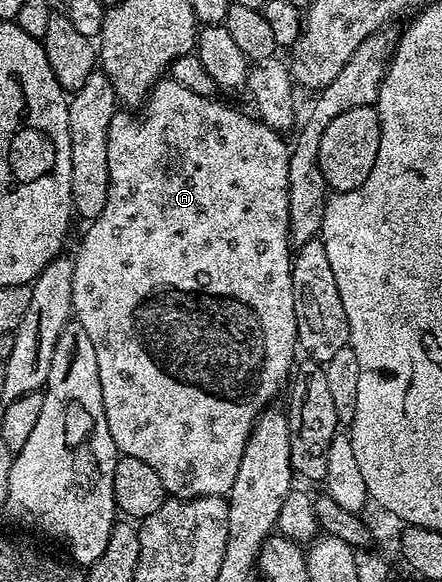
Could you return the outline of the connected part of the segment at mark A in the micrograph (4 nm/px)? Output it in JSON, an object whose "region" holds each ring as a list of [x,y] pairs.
{"region":[[[163,78],[154,85],[150,91],[144,107],[141,109],[142,116],[134,116],[133,111],[119,110],[112,118],[112,126],[108,126],[108,202],[104,202],[104,210],[92,221],[89,221],[86,233],[82,236],[82,241],[78,244],[78,252],[73,253],[74,269],[72,270],[72,306],[73,315],[77,323],[88,330],[88,338],[92,338],[92,346],[96,346],[96,366],[100,374],[100,394],[104,394],[104,414],[108,418],[108,434],[112,434],[112,442],[116,442],[119,453],[123,456],[138,458],[141,462],[146,462],[152,466],[153,470],[160,476],[160,480],[166,487],[167,493],[171,497],[180,500],[191,500],[197,496],[221,496],[225,497],[232,490],[232,482],[236,482],[236,470],[240,470],[240,458],[244,458],[244,446],[248,442],[250,432],[254,429],[254,424],[268,406],[274,400],[274,395],[278,391],[287,387],[292,376],[292,369],[295,367],[294,348],[299,347],[298,327],[296,326],[296,310],[294,309],[294,299],[292,298],[292,274],[290,266],[292,263],[292,245],[290,242],[290,219],[288,218],[288,162],[290,161],[291,145],[286,144],[283,133],[270,128],[257,115],[241,112],[238,108],[229,108],[226,104],[221,104],[220,99],[213,96],[201,97],[188,87],[180,85],[171,78]]]}

